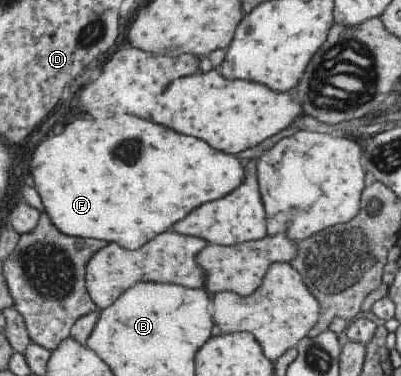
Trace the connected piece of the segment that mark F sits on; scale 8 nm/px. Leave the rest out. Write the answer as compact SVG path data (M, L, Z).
M129 114L107 115L101 121L73 119L57 137L39 143L27 165L43 213L62 234L113 241L125 249L141 247L153 235L183 219L193 207L229 193L240 184L244 169L235 157L209 149L195 137L179 135Z

